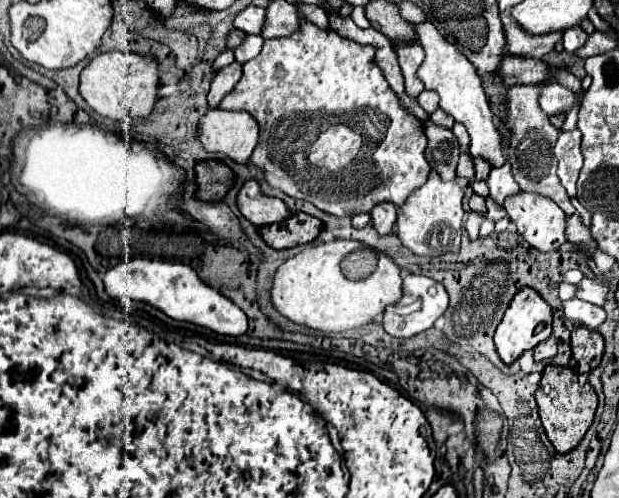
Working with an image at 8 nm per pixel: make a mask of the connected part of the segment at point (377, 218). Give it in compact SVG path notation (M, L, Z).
M384 203L384 205L376 205L376 209L372 209L372 225L378 231L378 235L388 235L392 233L392 227L396 223L396 207L392 203Z

